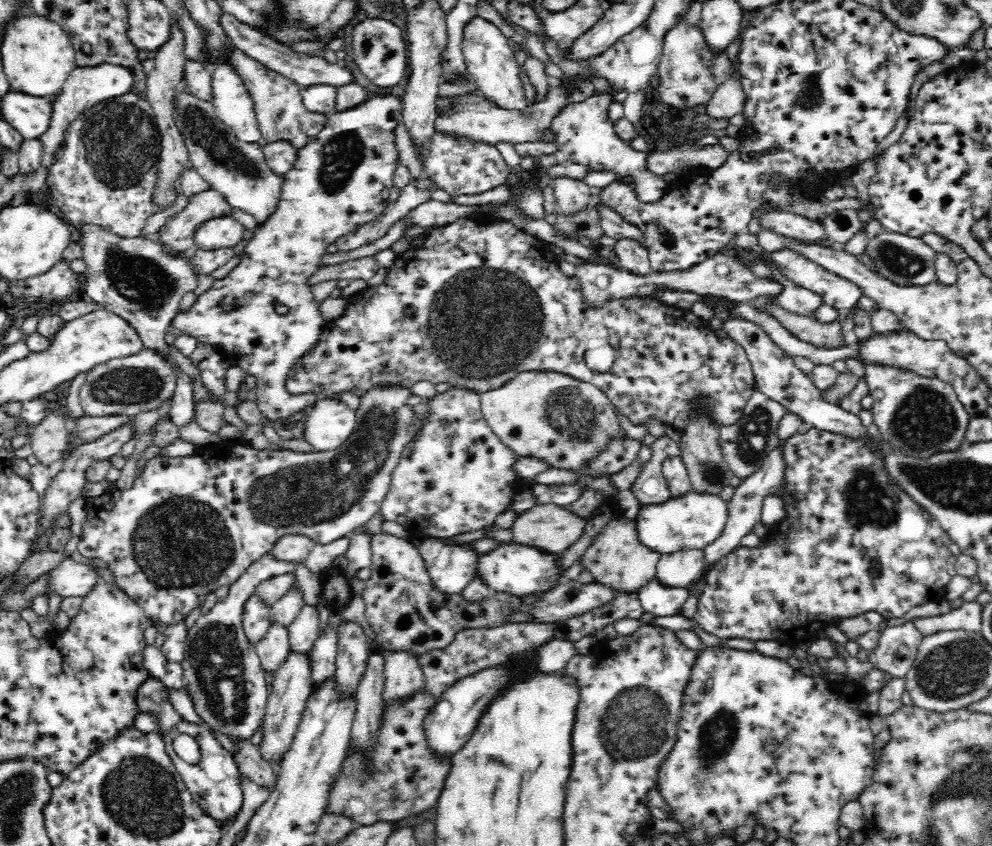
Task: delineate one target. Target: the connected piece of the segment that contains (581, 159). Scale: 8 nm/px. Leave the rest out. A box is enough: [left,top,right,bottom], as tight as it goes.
[552,90,673,203]

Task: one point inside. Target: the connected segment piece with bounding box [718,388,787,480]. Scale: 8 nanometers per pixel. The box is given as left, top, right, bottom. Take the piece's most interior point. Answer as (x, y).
(744, 445)

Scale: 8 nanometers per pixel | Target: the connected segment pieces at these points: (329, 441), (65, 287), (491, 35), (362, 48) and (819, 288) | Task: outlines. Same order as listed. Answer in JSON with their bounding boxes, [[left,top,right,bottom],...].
[[302,397,356,451],[7,258,83,303],[462,16,530,110],[352,18,408,88],[769,249,865,311]]

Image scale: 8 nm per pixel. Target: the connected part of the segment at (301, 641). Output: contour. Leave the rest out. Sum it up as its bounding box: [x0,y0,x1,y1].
[286,605,321,655]

